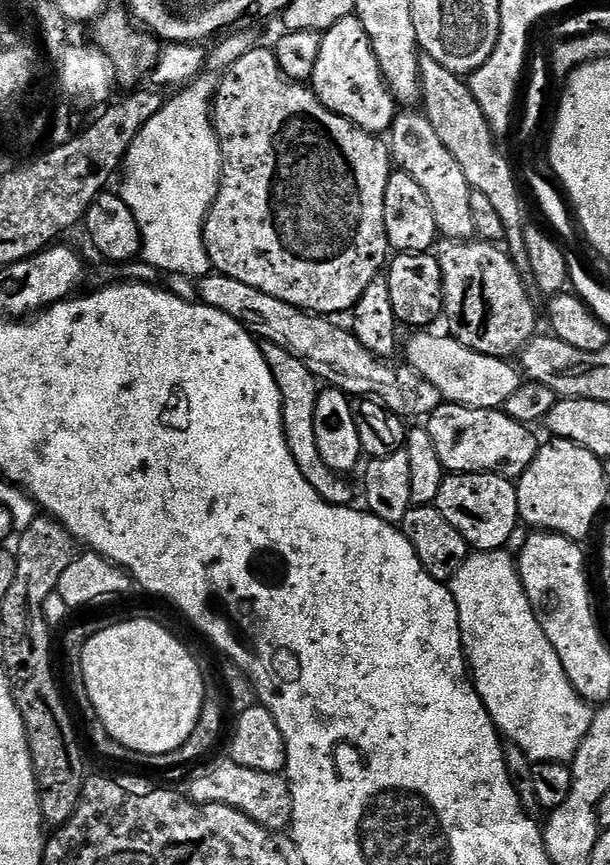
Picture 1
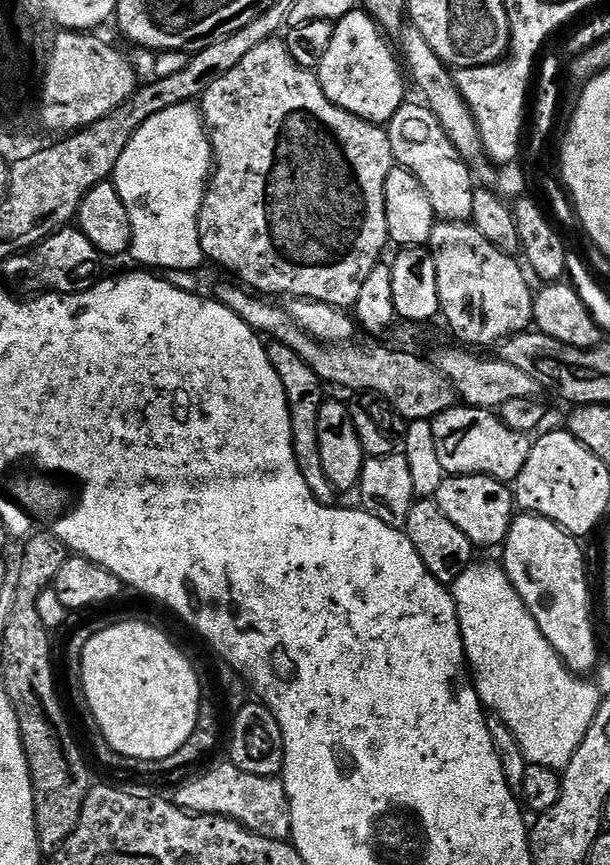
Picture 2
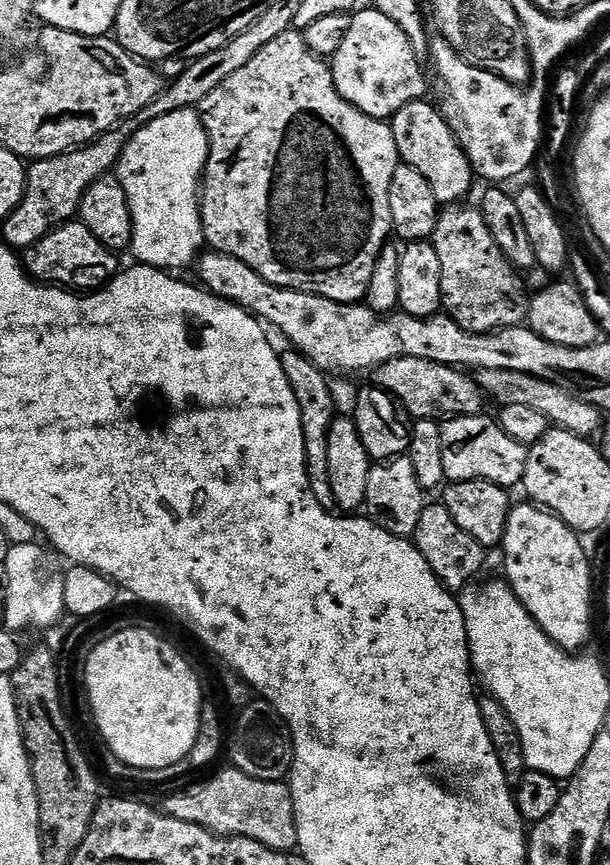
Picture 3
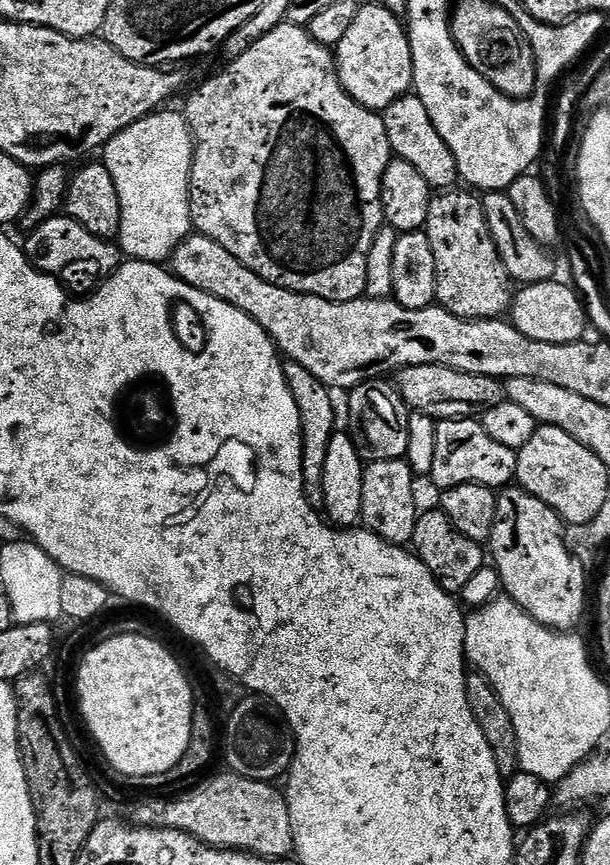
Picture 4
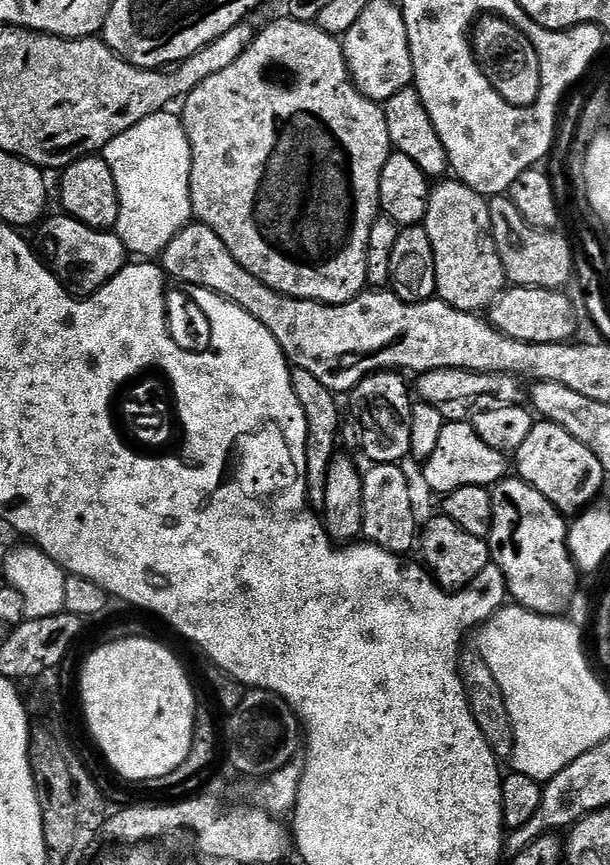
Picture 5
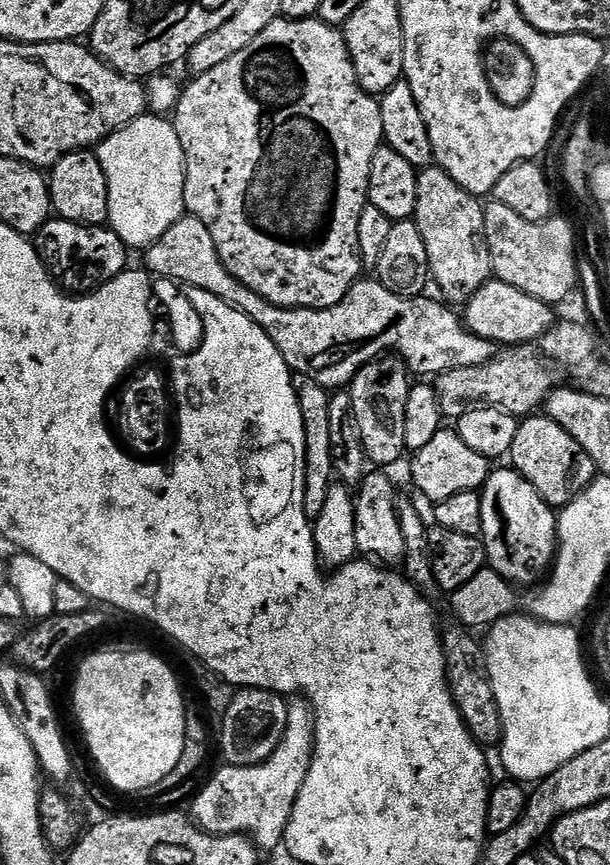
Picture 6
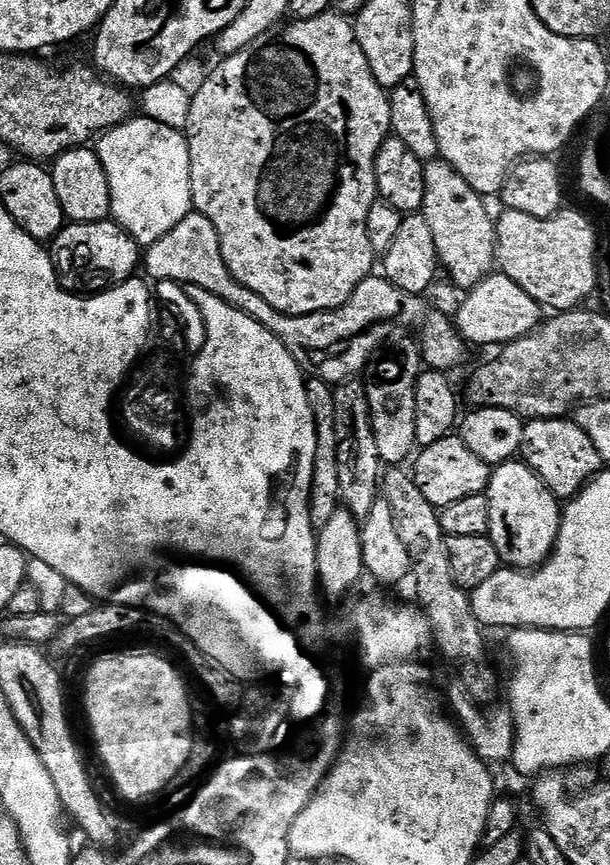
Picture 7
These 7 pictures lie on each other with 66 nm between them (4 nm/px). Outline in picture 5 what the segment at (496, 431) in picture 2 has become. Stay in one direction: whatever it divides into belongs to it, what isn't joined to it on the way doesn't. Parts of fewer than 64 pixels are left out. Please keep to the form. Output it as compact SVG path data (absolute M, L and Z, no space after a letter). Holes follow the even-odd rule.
M448 422L445 423L442 434L438 437L438 446L434 446L434 454L423 461L424 480L439 494L447 494L458 490L462 486L478 486L479 488L488 488L495 486L505 479L510 464L506 461L505 453L494 450L486 446L471 423L468 422Z

